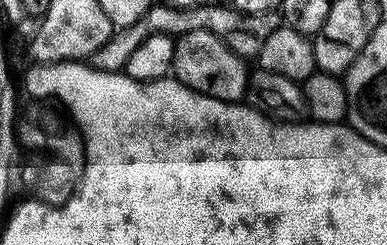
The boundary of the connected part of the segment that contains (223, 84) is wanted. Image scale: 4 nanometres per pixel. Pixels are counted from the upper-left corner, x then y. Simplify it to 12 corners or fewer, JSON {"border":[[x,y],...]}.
{"border":[[223,36],[175,37],[171,75],[210,98],[240,102],[250,68]]}

